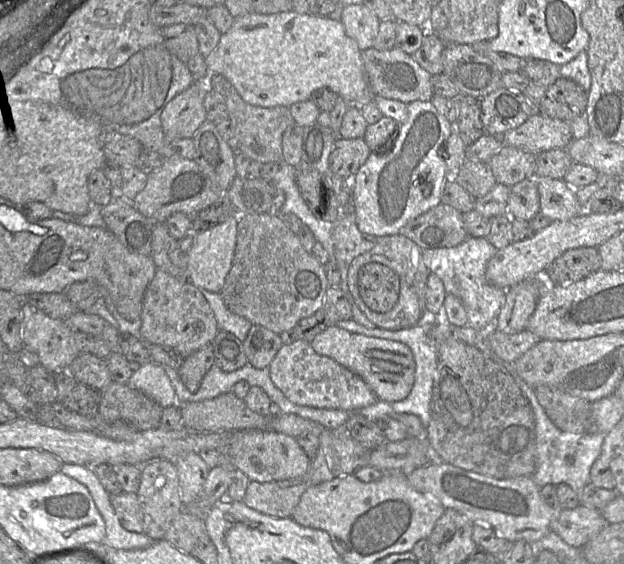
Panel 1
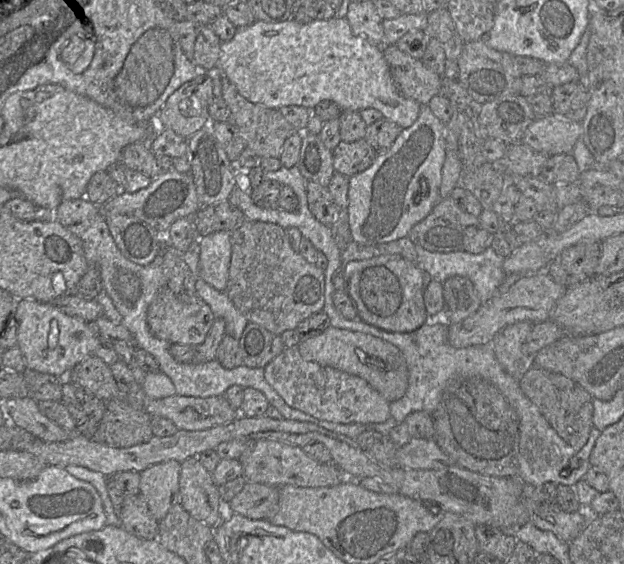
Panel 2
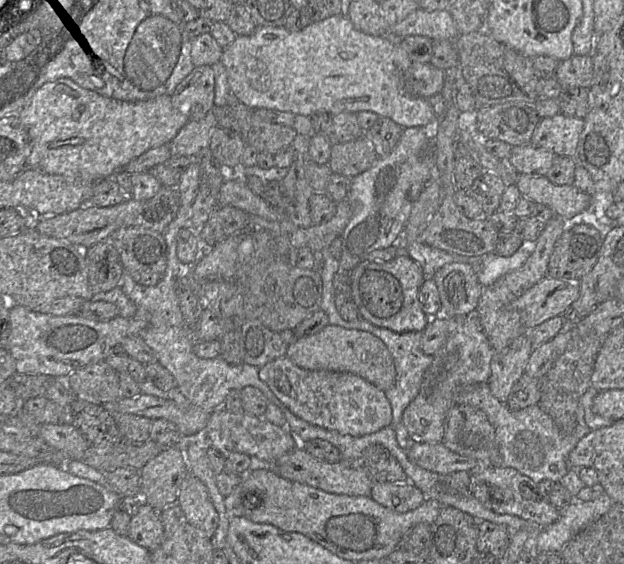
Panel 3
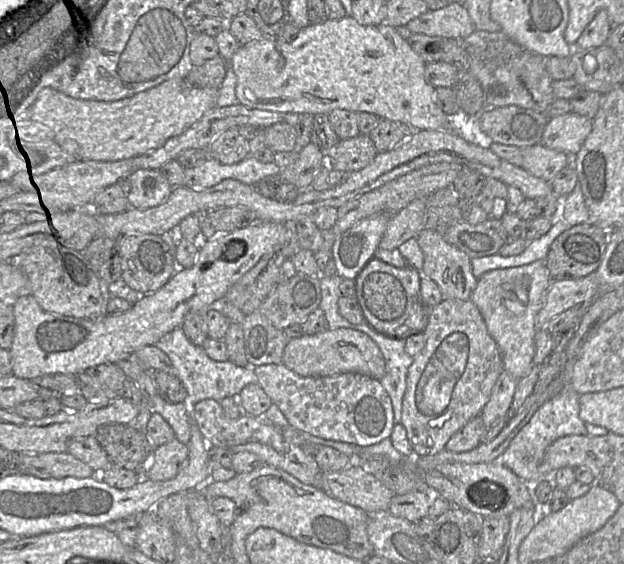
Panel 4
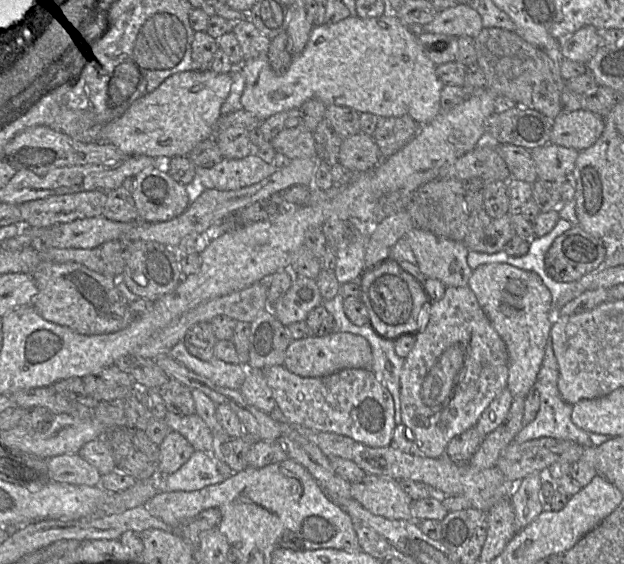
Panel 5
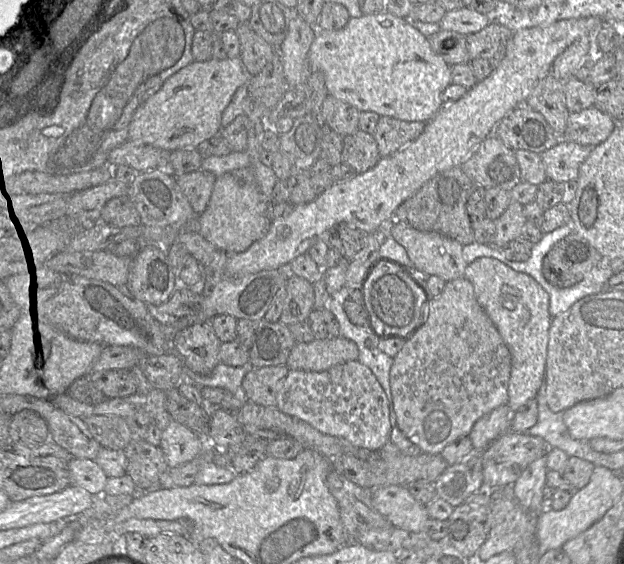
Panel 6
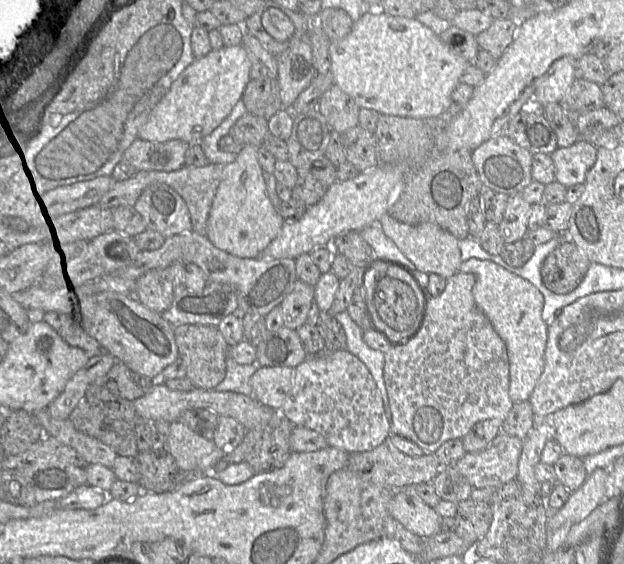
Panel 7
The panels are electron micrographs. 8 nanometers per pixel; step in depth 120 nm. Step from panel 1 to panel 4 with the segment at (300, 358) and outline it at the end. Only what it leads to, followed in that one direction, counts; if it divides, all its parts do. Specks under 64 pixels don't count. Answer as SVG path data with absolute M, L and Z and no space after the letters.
M283 363L253 367L258 384L289 422L301 433L355 446L370 446L391 436L394 412L379 380L356 373L303 377Z

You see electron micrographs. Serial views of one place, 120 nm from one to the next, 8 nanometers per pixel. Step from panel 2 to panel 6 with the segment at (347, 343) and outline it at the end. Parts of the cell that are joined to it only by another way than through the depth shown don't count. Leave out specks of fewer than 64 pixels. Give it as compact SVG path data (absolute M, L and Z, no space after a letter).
M341 336L296 343L286 365L289 370L320 372L335 365L357 360L359 350L355 342Z

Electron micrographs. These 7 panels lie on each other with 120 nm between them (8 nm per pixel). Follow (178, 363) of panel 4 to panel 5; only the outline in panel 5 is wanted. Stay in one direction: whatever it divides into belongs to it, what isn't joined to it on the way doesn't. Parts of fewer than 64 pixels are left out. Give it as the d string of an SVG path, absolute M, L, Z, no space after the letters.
M183 340L174 345L168 355L190 371L229 389L239 389L247 374L247 367L241 364L226 363L215 357L208 361L194 357Z

